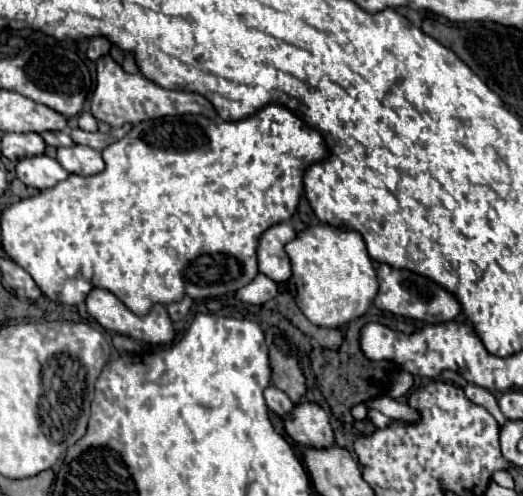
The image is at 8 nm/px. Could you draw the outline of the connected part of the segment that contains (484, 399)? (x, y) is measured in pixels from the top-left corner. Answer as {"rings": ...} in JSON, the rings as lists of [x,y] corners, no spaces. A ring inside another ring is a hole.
{"rings":[[[469,384],[469,386],[465,386],[465,396],[467,398],[471,398],[471,402],[475,402],[475,404],[479,404],[479,406],[483,406],[495,420],[497,420],[497,424],[499,426],[505,426],[505,422],[507,422],[507,418],[503,416],[503,412],[499,410],[499,406],[497,406],[497,400],[493,398],[493,394],[489,392],[489,390],[485,390],[485,388],[479,388],[479,386],[475,386],[475,384]]]}

